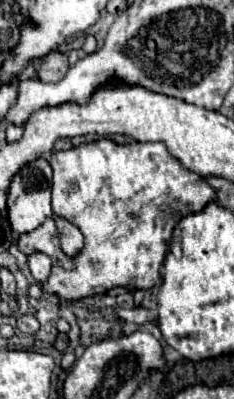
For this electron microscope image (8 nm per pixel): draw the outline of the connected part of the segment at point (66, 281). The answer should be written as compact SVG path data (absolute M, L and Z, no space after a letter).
M108 138L104 140L96 140L96 142L88 142L88 144L80 144L76 148L70 148L66 152L56 152L50 160L50 166L54 170L54 180L51 180L51 205L52 210L70 220L72 224L76 224L80 228L80 232L84 234L84 252L80 252L78 256L66 256L60 248L60 238L58 238L58 230L56 230L56 222L53 218L46 218L44 224L40 224L34 232L28 232L28 234L22 234L20 240L18 240L18 248L30 256L34 252L42 252L42 254L48 254L52 258L52 272L44 284L44 290L48 294L56 294L58 298L64 298L64 300L80 300L80 298L88 298L88 296L96 296L96 294L104 294L106 290L110 288L116 288L116 286L128 286L130 290L138 290L138 288L152 288L158 280L160 280L160 268L162 268L162 262L166 258L166 252L168 252L168 242L170 242L170 236L172 236L172 230L176 226L178 220L182 220L186 214L192 214L192 212L200 212L208 202L212 202L216 198L216 190L212 186L206 184L206 180L194 172L190 172L188 168L182 168L182 164L178 164L178 160L174 160L174 156L170 156L170 152L166 150L164 144L160 142L130 142L130 144L116 144Z

